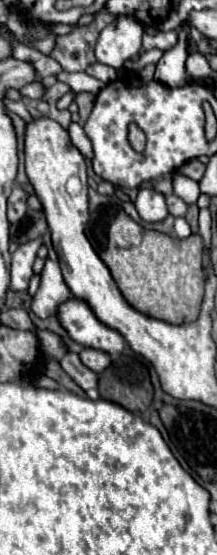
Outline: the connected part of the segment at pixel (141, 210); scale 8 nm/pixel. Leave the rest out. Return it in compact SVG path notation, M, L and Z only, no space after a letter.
M154 189L138 191L134 207L136 207L138 215L142 217L142 221L146 221L146 223L160 223L168 217L168 207L166 207L164 195L160 195Z

